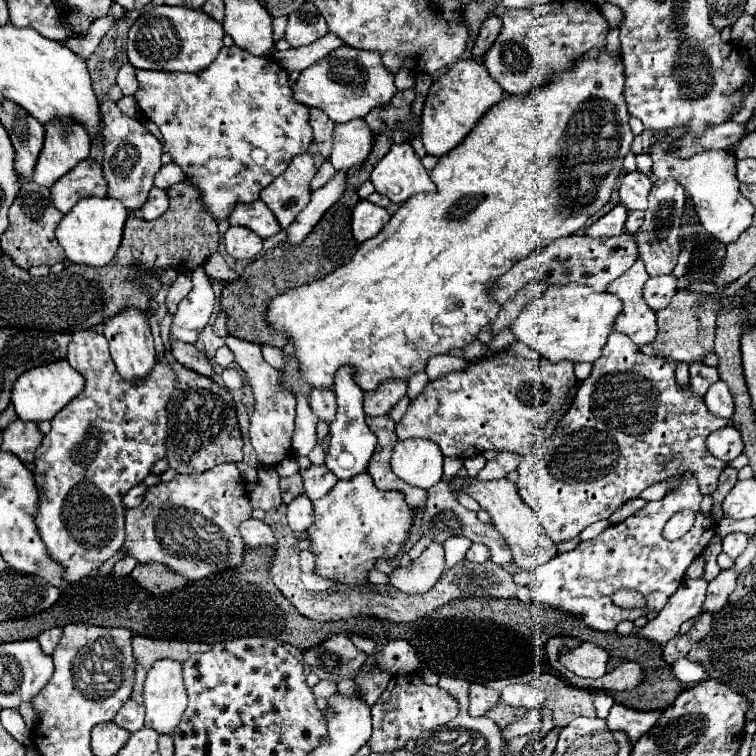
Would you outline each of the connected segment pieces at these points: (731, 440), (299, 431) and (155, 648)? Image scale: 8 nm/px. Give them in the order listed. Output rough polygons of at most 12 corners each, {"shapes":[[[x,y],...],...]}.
{"shapes":[[[734,426],[706,438],[712,456],[730,462],[742,454],[742,438]],[[298,396],[292,448],[298,456],[318,444],[316,416]],[[134,636],[136,682],[154,662],[186,662],[210,644]]]}

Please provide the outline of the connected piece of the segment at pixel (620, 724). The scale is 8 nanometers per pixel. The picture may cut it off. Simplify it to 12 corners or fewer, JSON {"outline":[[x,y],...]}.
{"outline":[[614,704],[606,718],[610,730],[624,730],[630,742],[644,736],[660,710],[638,712]]}

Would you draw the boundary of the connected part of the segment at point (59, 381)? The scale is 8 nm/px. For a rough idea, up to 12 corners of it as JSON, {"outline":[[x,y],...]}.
{"outline":[[66,358],[24,372],[12,388],[22,420],[52,420],[84,390]]}

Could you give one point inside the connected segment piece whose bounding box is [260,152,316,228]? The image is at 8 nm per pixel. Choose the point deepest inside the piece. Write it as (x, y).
(289, 194)

